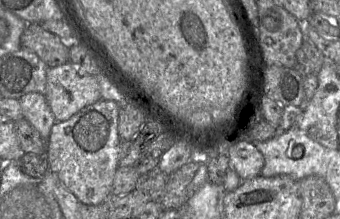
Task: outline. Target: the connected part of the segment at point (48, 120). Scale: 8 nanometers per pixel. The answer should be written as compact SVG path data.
M30 92L23 95L19 102L23 118L30 122L41 137L47 141L56 120L45 96L41 93Z

